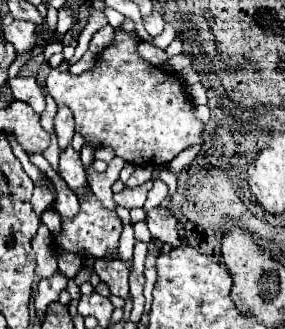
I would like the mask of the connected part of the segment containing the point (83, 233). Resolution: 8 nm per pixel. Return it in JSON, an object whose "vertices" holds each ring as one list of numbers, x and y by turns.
{"vertices":[[90,194,84,202,80,202,80,212,74,218,68,218,62,222,62,232,60,236,54,238,56,248,58,250,66,250,66,252,86,252,94,258,112,254,116,256,118,252,118,240,122,234,122,220,118,218,116,212,108,212,96,198,94,194]]}

